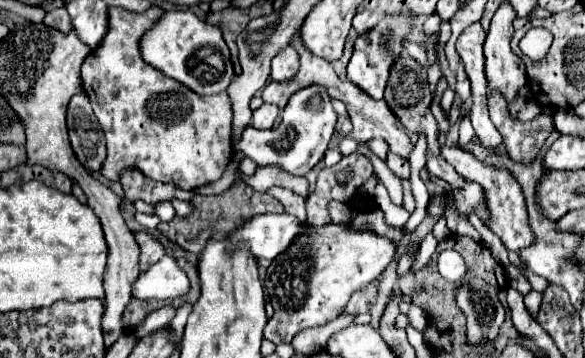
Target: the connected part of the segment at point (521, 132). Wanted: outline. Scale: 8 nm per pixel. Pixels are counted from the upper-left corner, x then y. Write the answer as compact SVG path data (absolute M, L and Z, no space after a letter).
M499 93L489 95L489 115L497 131L503 135L503 145L515 163L535 161L541 145L551 135L553 117L547 113L537 115L531 121L513 119L507 111L505 99Z

